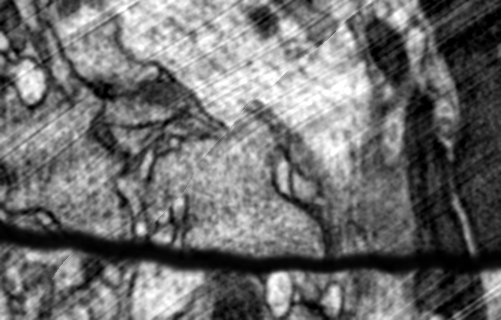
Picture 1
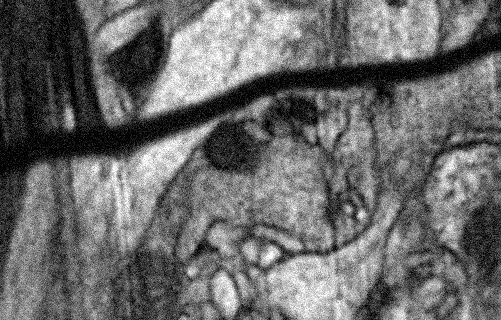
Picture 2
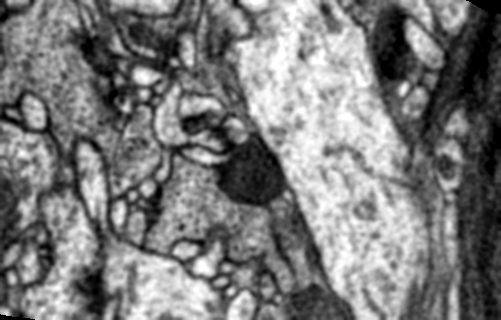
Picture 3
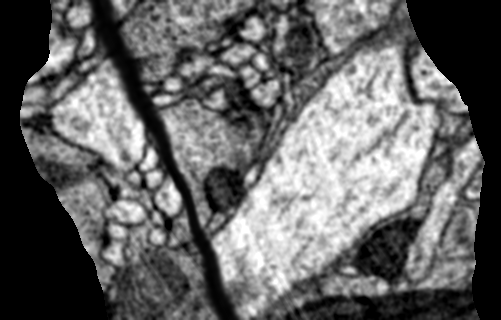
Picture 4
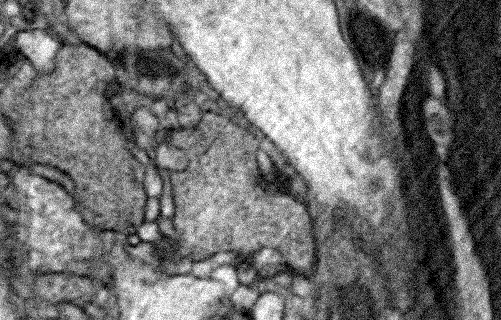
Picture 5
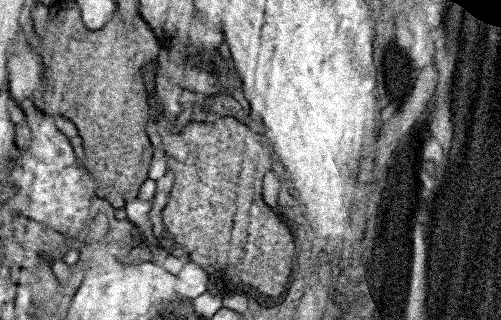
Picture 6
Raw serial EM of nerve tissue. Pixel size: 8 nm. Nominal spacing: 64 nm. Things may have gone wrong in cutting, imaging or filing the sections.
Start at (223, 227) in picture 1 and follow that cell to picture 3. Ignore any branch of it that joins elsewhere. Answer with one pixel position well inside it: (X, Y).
(192, 205)

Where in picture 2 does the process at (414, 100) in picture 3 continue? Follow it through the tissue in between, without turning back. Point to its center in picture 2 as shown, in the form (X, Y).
(111, 112)

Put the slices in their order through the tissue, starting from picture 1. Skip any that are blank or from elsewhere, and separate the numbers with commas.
1, 6, 5, 4, 2, 3

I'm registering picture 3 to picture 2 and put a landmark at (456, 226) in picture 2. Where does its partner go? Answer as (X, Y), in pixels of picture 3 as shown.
(24, 205)

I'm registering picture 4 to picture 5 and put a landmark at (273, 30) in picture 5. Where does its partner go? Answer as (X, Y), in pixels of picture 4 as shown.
(363, 156)

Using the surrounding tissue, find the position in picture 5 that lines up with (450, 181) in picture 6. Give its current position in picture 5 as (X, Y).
(457, 129)

